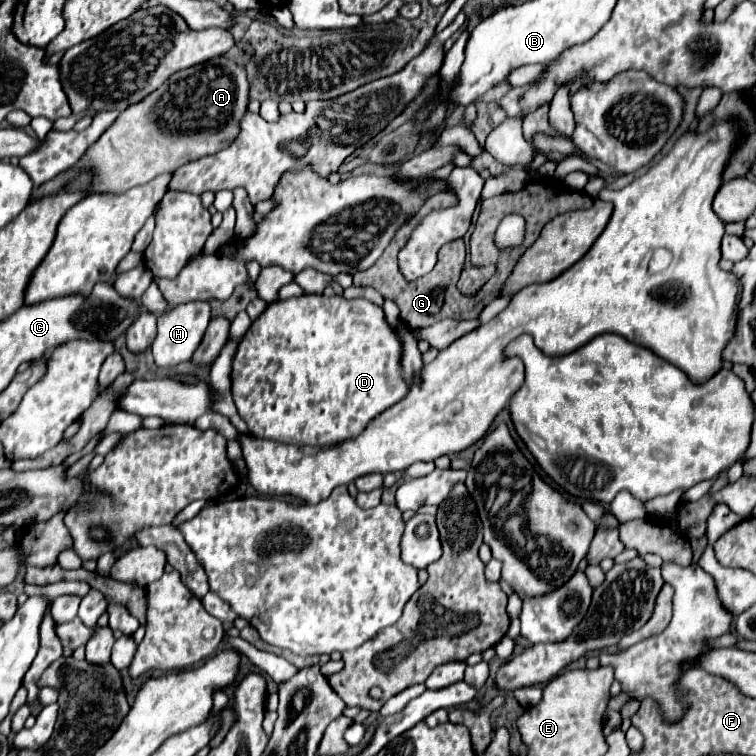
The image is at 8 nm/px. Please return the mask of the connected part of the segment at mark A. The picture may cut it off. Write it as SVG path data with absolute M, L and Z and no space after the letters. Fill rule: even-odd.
M216 57L208 63L178 71L162 87L146 95L140 103L126 107L120 117L100 135L100 139L86 149L76 167L70 167L62 171L62 175L36 187L32 199L60 193L82 173L90 175L88 193L114 195L126 193L132 187L146 185L162 173L174 173L184 163L226 149L240 131L238 123L246 113L246 103L246 71L226 57ZM158 101L164 103L164 107L160 107L160 121L154 113ZM176 123L180 123L178 129Z

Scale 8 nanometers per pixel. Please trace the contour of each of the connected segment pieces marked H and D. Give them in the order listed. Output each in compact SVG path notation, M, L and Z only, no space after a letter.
M192 301L192 303L184 303L176 309L172 309L166 315L158 317L158 335L152 343L152 355L158 367L174 367L178 363L190 361L192 353L196 351L196 347L200 345L204 331L208 327L210 321L210 303L206 301Z
M302 295L302 297L270 303L264 309L264 313L246 331L242 341L238 343L238 353L236 353L234 365L232 365L232 399L236 403L238 415L246 421L250 433L256 435L256 437L270 439L270 441L276 441L276 443L286 443L286 445L292 443L292 445L320 445L320 447L326 447L326 445L336 445L336 443L348 441L352 437L358 437L374 415L382 413L390 405L404 399L408 395L408 389L410 389L410 381L402 373L402 341L398 339L396 329L386 321L384 309L374 305L368 299L346 299L344 295L334 295L334 297Z

